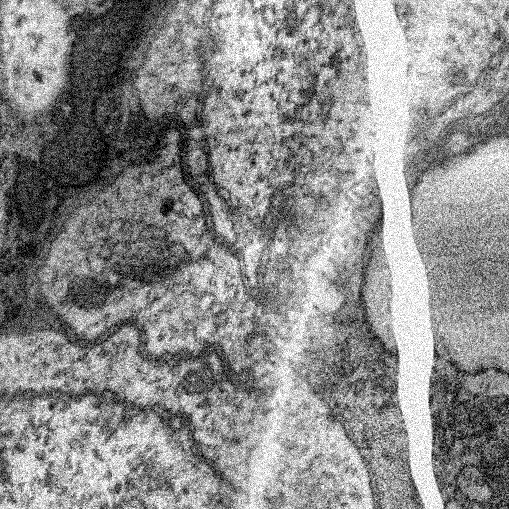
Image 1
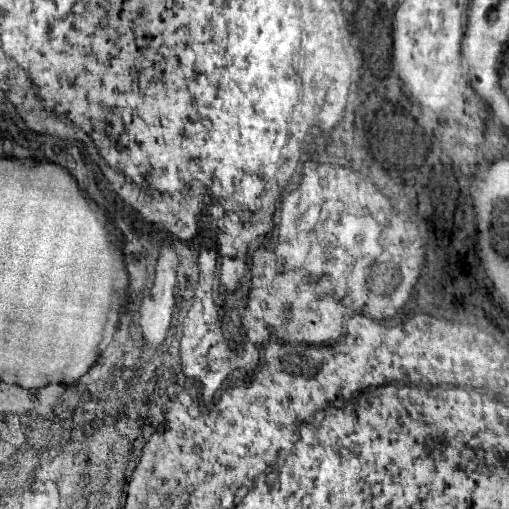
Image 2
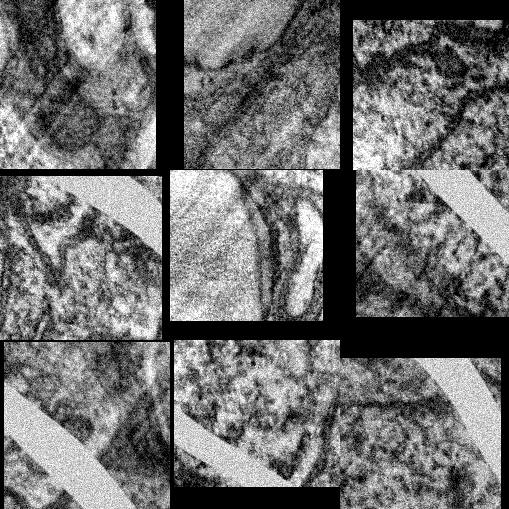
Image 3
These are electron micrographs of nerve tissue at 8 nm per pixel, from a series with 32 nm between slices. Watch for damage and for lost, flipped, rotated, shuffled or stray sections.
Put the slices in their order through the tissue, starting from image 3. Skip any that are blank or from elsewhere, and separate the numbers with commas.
3, 1, 2

